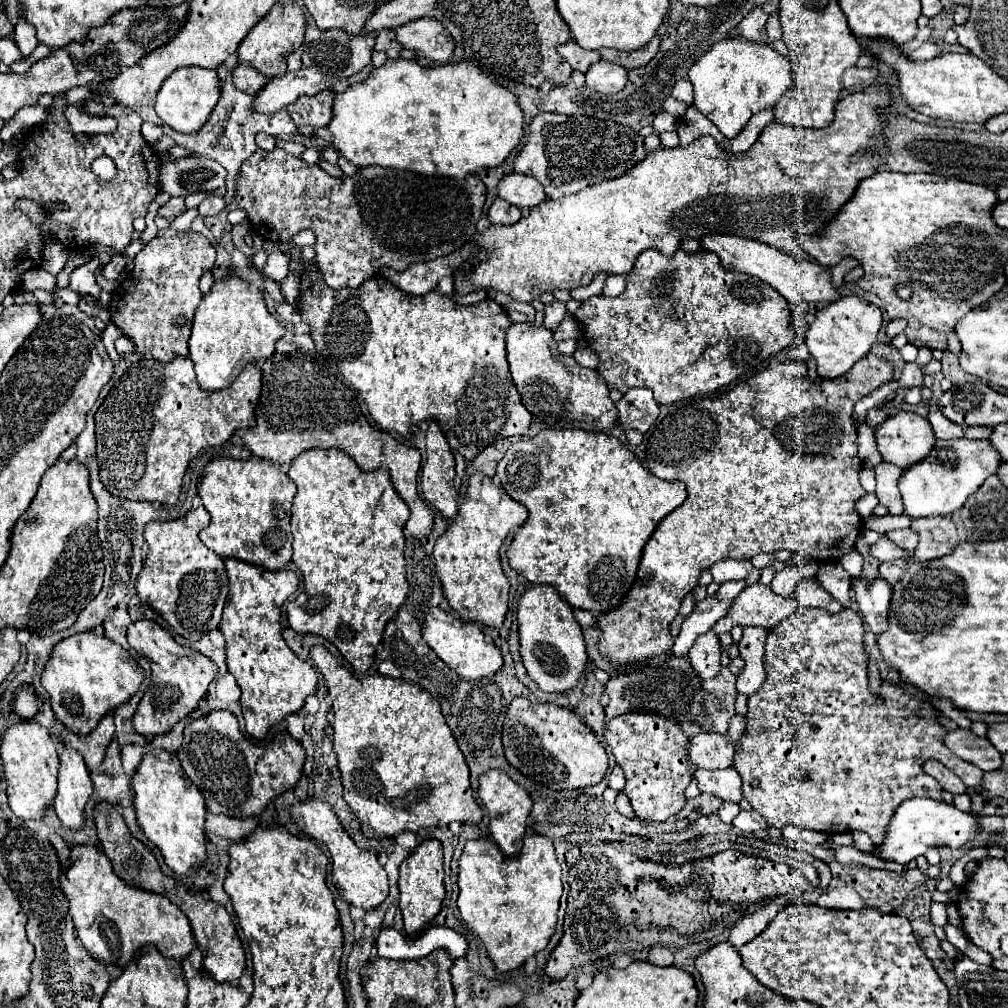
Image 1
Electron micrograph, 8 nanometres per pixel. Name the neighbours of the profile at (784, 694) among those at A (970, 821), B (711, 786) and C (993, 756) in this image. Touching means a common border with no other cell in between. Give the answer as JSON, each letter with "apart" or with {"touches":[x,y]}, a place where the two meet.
{"A":{"touches":[898,806]},"B":{"touches":[741,778]},"C":{"touches":[958,755]}}

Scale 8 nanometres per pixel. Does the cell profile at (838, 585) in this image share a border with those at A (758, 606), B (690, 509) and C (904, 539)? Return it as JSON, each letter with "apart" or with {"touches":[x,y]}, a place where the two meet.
{"A":"apart","B":{"touches":[829,559]},"C":"apart"}

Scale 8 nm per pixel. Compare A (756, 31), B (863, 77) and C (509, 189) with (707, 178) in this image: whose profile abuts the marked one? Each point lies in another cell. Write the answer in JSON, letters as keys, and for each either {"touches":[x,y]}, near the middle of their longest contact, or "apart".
{"A":"apart","B":{"touches":[863,86]},"C":{"touches":[536,205]}}

